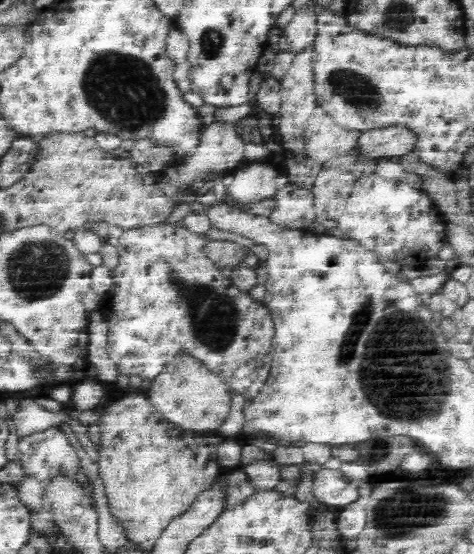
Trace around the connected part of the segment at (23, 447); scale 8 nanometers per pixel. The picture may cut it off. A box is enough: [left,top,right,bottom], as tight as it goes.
[18,427,82,484]

